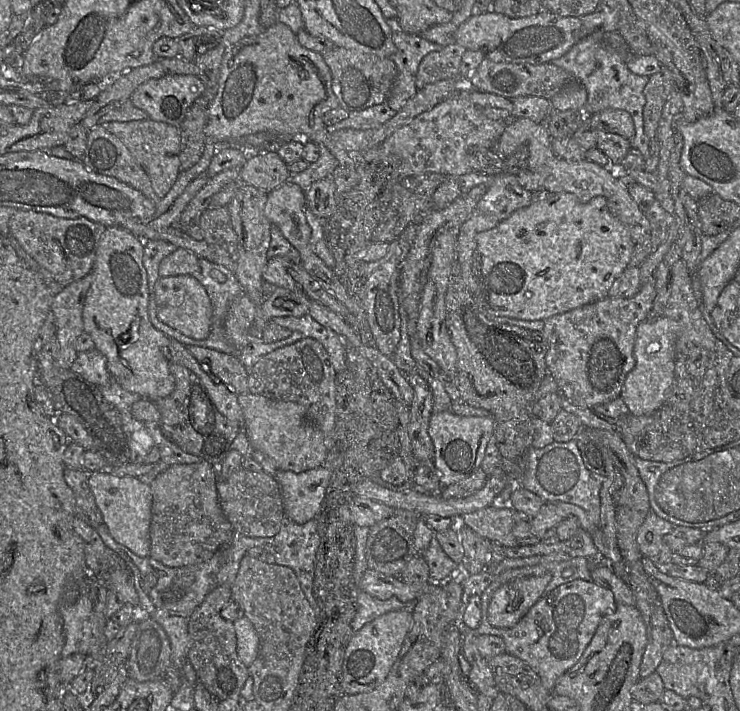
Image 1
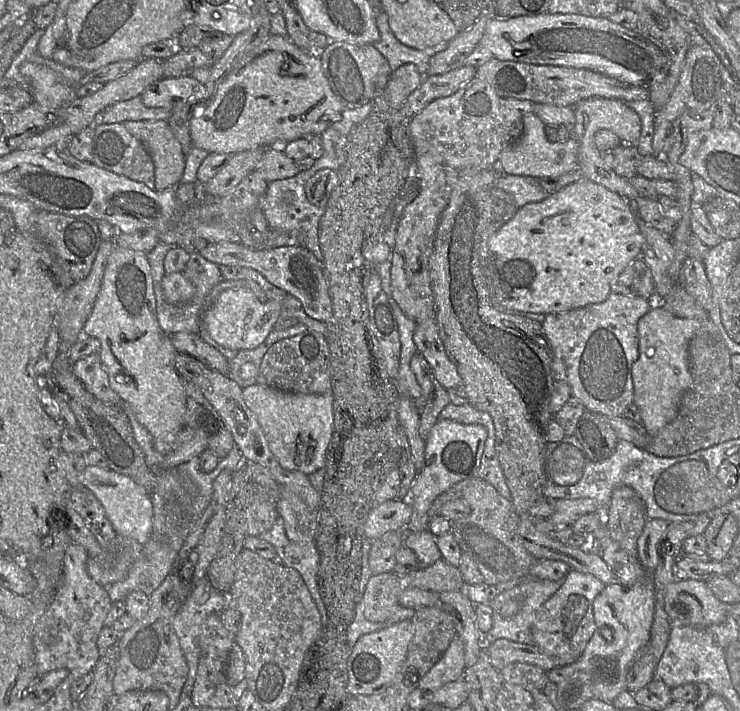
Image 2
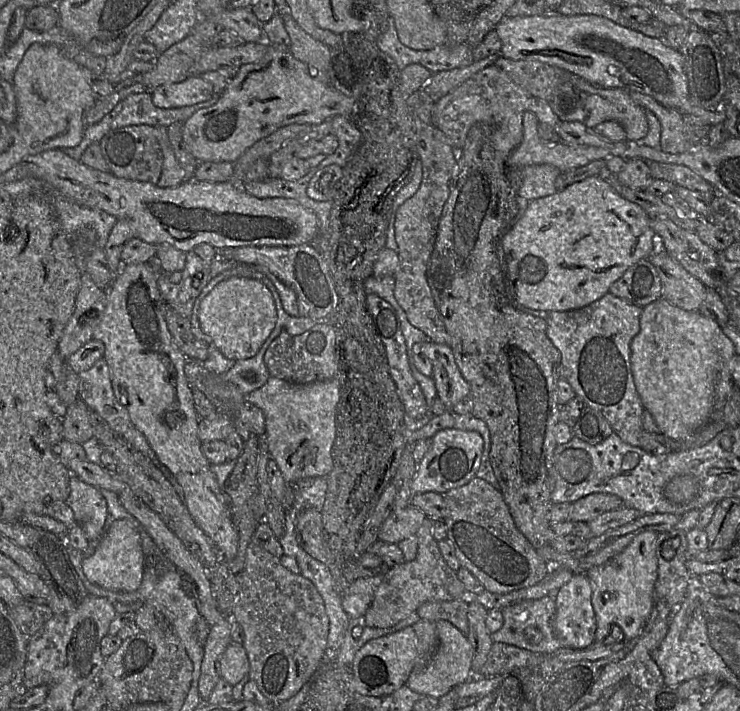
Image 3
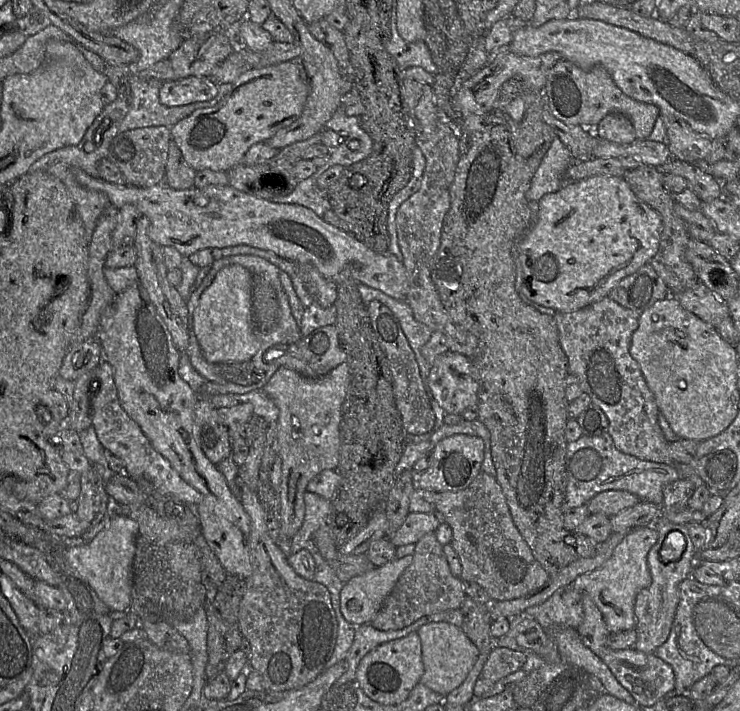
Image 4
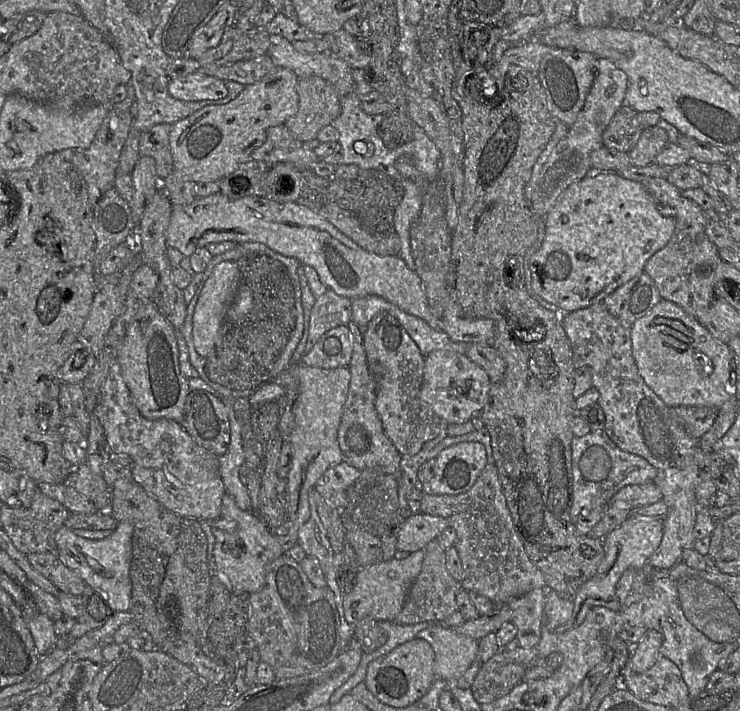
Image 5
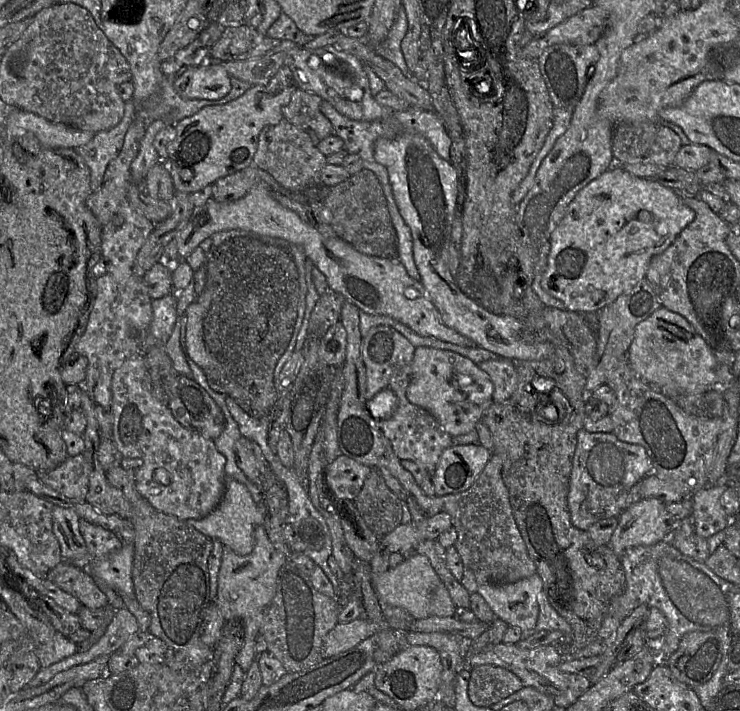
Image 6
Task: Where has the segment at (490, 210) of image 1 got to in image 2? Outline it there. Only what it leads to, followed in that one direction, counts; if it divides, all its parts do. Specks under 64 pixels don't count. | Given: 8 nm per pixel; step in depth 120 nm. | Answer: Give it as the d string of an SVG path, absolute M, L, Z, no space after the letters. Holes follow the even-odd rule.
M513 174L501 175L496 186L511 195L518 208L528 203L540 202L549 194L539 183L539 178Z

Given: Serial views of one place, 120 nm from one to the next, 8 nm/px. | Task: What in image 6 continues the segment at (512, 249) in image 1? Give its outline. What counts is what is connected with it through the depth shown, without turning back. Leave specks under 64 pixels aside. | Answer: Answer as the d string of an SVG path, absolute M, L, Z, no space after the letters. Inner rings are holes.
M614 162L612 167L576 194L552 232L541 286L561 300L567 310L597 313L644 279L651 259L664 252L694 218L695 212L684 204L682 194L654 179L636 177Z

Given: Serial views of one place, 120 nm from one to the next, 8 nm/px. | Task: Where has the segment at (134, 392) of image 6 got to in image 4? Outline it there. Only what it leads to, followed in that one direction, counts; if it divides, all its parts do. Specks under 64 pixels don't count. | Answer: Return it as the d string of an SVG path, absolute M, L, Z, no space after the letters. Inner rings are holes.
M102 360L93 370L94 379L90 386L90 415L100 443L124 461L126 475L133 480L147 479L161 493L168 494L189 506L197 506L203 499L202 494L186 483L170 462L158 453L144 435L139 425L133 421L120 405L113 378L112 366Z

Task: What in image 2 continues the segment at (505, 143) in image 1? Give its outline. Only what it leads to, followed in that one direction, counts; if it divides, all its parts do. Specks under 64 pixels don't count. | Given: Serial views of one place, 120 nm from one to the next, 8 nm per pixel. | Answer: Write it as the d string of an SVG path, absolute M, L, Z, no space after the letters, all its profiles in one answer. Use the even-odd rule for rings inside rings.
M534 113L523 115L523 127L521 137L499 156L497 163L503 173L535 178L555 177L578 167L579 145L573 137L564 142L551 142L545 134L545 124Z

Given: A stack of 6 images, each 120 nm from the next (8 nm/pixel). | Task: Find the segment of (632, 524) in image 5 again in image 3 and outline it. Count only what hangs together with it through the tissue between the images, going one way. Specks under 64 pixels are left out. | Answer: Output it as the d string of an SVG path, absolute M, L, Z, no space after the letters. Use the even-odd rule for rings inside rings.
M658 533L638 534L615 558L603 566L585 572L592 584L591 602L596 616L595 642L610 645L637 638L654 607L654 589L658 578L656 540Z

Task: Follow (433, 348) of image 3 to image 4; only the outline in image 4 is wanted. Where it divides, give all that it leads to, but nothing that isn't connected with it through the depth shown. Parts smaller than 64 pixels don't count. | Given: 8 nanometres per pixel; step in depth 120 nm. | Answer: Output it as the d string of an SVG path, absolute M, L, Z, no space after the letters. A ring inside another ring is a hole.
M447 351L437 356L425 385L445 415L461 415L477 406L477 373L470 359L459 353Z

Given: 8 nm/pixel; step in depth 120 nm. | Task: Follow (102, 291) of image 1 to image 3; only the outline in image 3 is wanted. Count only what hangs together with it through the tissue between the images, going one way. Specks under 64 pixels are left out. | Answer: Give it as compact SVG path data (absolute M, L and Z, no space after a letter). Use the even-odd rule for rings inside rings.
M152 262L122 265L106 291L104 314L93 332L93 339L104 345L104 357L110 370L110 380L117 402L126 408L130 420L144 436L165 466L183 489L185 504L196 524L215 545L222 561L233 560L238 551L239 536L233 523L231 504L225 491L219 486L211 463L204 456L198 437L200 417L193 403L193 394L184 372L188 360L175 346L164 319L164 302L157 285L157 275Z

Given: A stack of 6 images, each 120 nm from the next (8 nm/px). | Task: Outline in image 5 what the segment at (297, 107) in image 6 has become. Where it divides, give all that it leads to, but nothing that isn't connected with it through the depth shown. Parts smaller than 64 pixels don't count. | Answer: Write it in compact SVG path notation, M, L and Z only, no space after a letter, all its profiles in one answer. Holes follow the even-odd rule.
M319 76L299 79L298 111L285 126L301 142L316 139L318 132L330 125L341 112L341 97L331 83Z

